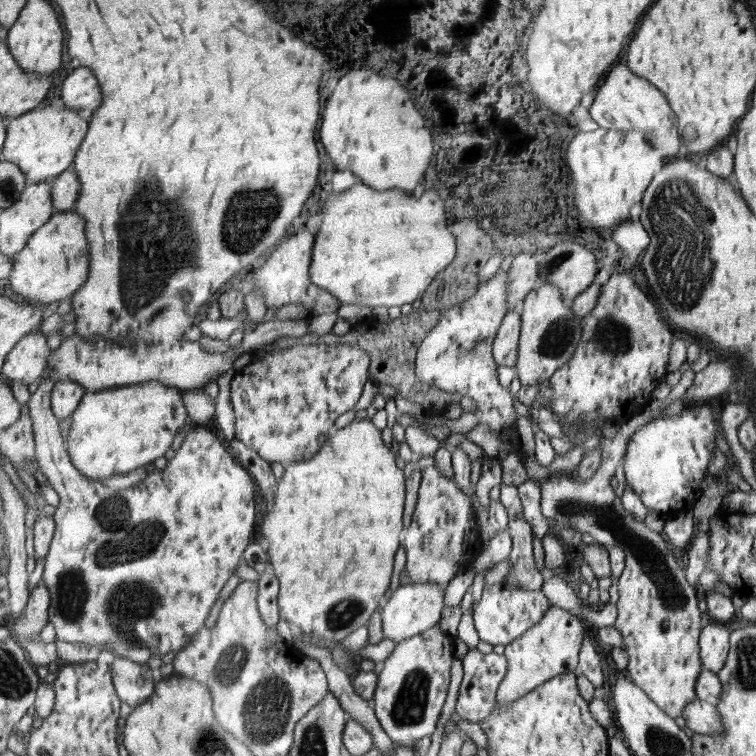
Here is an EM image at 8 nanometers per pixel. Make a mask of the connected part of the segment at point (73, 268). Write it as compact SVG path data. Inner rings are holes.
M73 209L54 212L51 220L29 239L25 249L11 258L12 273L8 278L11 290L27 298L31 305L51 306L53 302L72 297L88 278L86 223Z

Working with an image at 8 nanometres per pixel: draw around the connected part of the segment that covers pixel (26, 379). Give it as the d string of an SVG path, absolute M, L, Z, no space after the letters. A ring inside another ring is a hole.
M42 331L28 333L9 353L2 366L2 378L8 383L20 381L27 385L42 378L51 349Z

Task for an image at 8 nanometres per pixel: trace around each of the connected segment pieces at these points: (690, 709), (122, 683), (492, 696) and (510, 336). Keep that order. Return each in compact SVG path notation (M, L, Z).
M694 700L686 706L682 717L686 726L702 736L716 736L722 729L722 718L716 707L705 700Z
M115 656L112 669L117 694L128 708L140 706L140 703L153 696L154 680L148 664L142 665L132 659Z
M469 649L461 661L463 665L463 679L459 688L459 695L454 706L455 715L472 723L484 721L497 704L496 693L504 676L506 676L508 663L506 655L498 655L492 651L483 654L478 649Z
M509 312L501 322L501 328L493 345L496 362L514 369L518 358L519 338L521 331L520 312Z

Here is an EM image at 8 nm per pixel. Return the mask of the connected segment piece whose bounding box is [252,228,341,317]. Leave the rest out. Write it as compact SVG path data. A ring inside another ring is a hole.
M305 228L299 232L293 232L283 243L278 245L278 249L270 252L270 258L254 274L255 286L252 290L260 296L264 296L266 310L276 308L276 310L289 304L304 306L305 310L314 312L312 316L320 316L326 313L336 313L341 304L338 298L328 294L326 290L318 288L310 277L310 261L314 250L314 237L316 232L310 232Z

